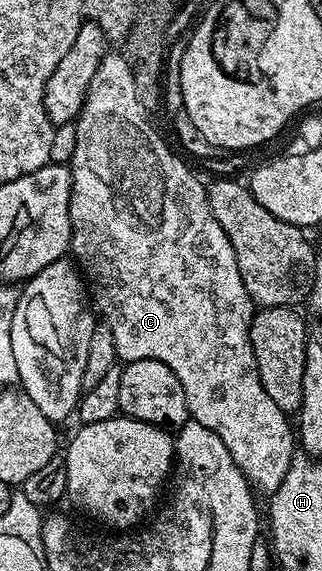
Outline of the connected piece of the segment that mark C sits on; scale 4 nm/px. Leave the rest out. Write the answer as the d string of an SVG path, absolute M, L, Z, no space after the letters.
M109 51L94 74L94 82L90 82L90 90L86 94L86 102L74 123L77 128L77 146L70 161L72 169L72 189L70 190L70 226L72 227L71 255L75 263L82 269L83 279L90 289L91 299L108 325L110 334L114 334L114 346L117 357L121 361L157 360L170 370L174 370L174 378L182 382L182 390L186 394L188 415L193 420L202 422L206 430L214 430L222 442L226 442L226 450L230 450L230 458L242 470L249 485L257 493L271 494L282 486L282 478L286 478L286 470L290 470L293 456L297 455L298 442L294 437L294 426L289 413L278 410L278 406L266 394L266 386L258 378L258 366L254 358L254 350L250 342L250 326L254 315L252 295L246 290L246 282L242 282L242 273L238 270L238 258L234 258L234 246L230 246L230 238L226 238L226 230L218 226L218 218L210 210L208 189L205 181L200 181L188 169L189 161L183 155L175 156L168 149L168 144L156 133L156 128L148 120L142 102L138 102L136 74L127 55Z

